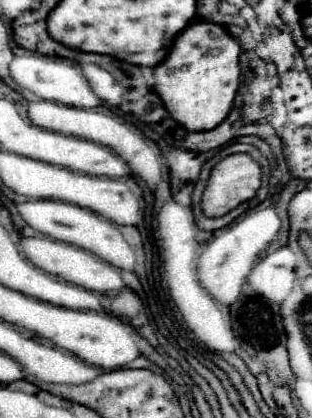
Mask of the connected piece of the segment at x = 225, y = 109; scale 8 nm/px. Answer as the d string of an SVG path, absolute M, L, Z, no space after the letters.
M193 21L189 23L173 41L167 57L153 69L155 93L161 97L167 113L187 131L209 131L217 127L231 111L237 87L239 87L239 43L217 23L211 21Z

